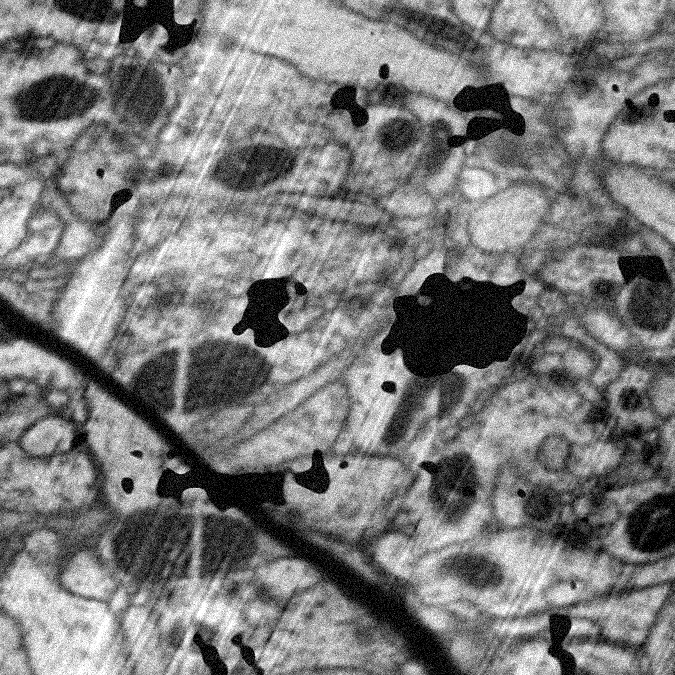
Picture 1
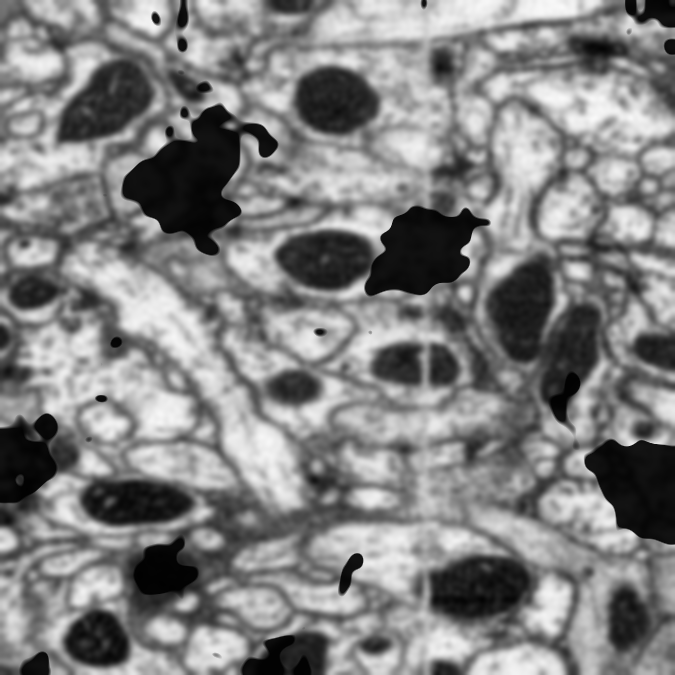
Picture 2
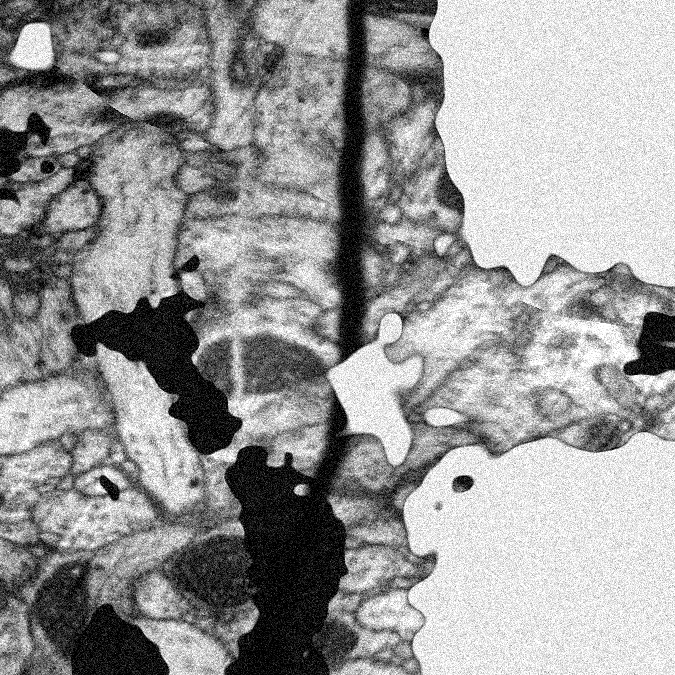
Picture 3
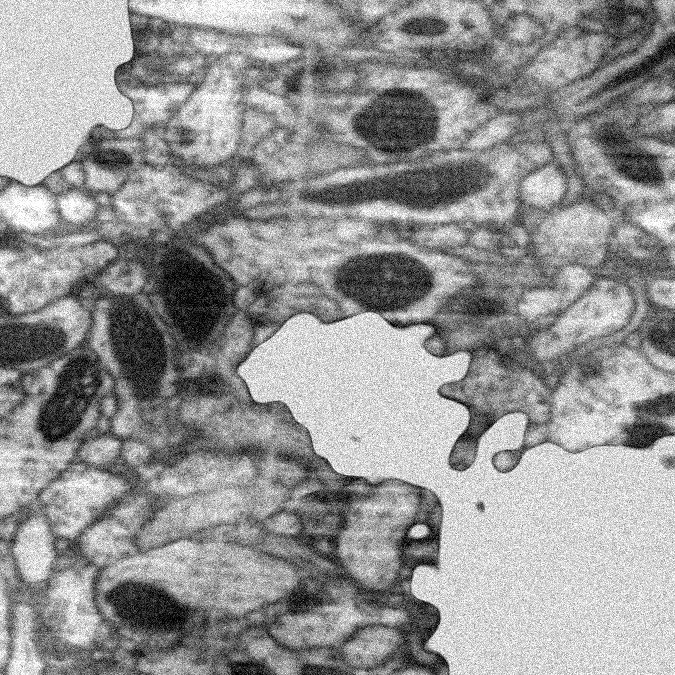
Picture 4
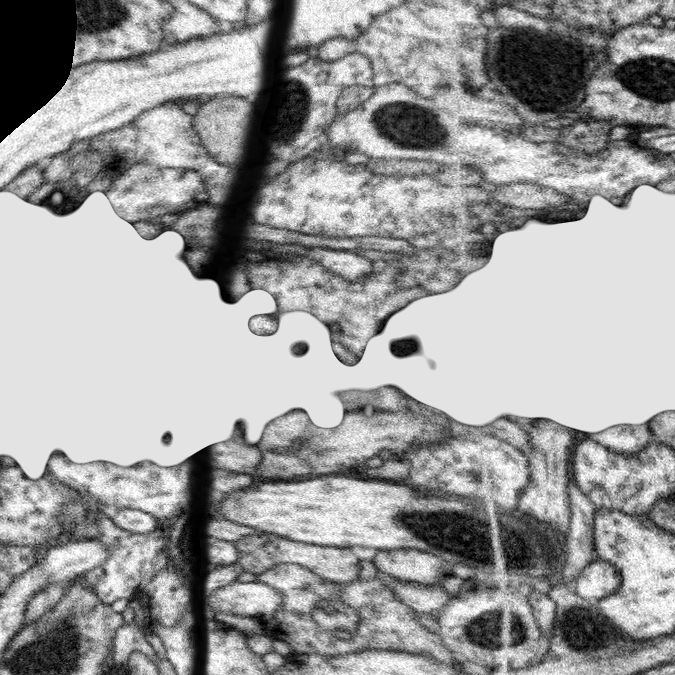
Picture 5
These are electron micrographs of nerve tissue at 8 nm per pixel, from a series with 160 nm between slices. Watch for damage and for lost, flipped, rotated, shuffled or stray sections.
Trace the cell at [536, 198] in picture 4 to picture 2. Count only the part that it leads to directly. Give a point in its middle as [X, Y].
[158, 141]

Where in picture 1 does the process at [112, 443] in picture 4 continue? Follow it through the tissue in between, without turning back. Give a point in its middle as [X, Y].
[53, 436]

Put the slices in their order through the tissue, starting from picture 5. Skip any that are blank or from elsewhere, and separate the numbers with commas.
5, 1, 3, 2, 4

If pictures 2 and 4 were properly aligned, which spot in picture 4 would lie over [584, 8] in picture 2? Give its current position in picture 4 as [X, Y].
[155, 4]

